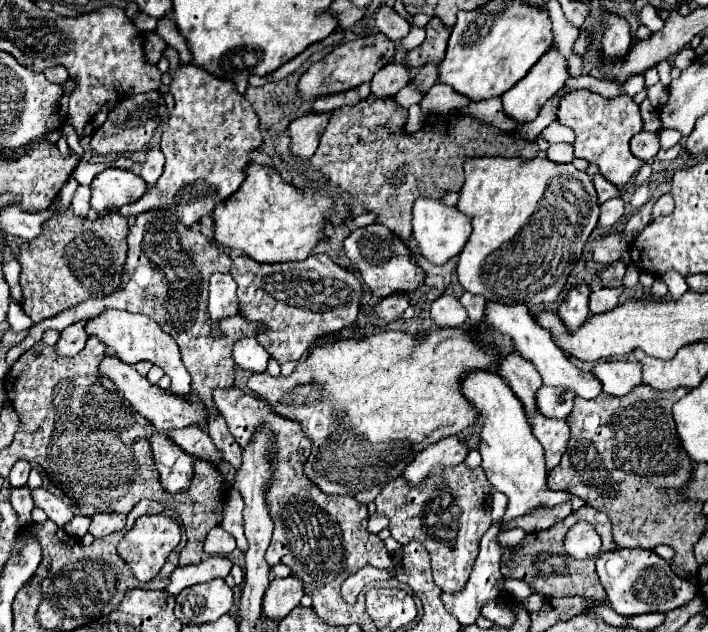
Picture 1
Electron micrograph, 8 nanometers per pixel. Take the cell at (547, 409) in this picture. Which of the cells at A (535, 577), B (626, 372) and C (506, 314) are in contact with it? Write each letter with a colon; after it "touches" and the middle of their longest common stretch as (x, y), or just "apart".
A: apart
B: apart
C: touches (561, 386)

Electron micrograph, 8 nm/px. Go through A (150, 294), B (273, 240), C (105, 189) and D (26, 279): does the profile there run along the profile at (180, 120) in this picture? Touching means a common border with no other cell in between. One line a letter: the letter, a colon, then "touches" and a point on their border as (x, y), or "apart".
A: touches (168, 211)
B: touches (235, 191)
C: touches (136, 200)
D: touches (122, 214)

